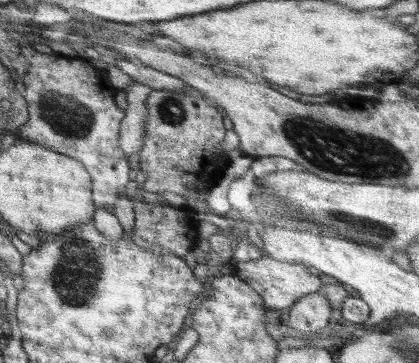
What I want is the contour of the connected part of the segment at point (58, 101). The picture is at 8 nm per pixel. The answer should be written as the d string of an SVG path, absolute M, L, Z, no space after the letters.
M28 45L22 46L21 55L28 67L21 85L30 115L18 130L19 137L80 161L94 181L96 207L113 213L130 181L125 153L119 147L124 110L115 103L115 94L120 89L111 85L106 70L92 66L90 61L41 53Z

